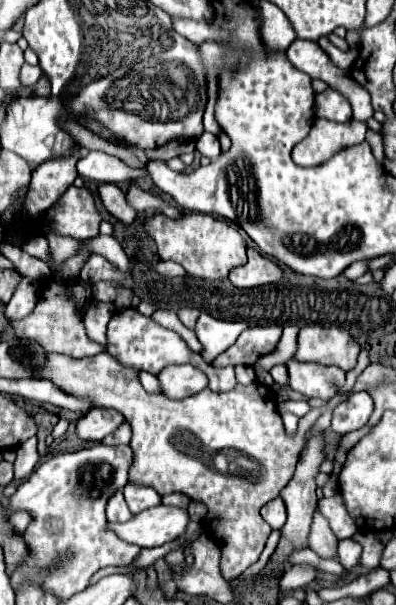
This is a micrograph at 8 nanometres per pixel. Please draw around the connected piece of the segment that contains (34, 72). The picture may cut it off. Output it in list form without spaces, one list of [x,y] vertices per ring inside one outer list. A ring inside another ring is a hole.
[[[24,63],[19,73],[19,79],[21,79],[23,85],[35,85],[42,74],[43,72],[39,65],[32,66]]]

